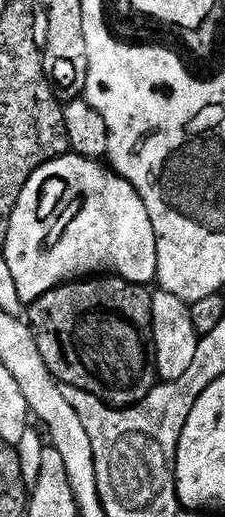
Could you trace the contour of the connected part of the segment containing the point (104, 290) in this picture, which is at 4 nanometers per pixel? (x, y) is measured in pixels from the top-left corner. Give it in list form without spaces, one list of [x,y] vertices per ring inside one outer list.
[[[88,276],[83,280],[66,282],[62,286],[56,286],[50,292],[31,303],[26,310],[26,321],[32,327],[32,335],[36,338],[38,352],[42,352],[42,360],[46,360],[46,368],[50,368],[52,377],[64,386],[73,386],[82,392],[90,392],[98,396],[103,402],[109,404],[135,404],[152,391],[157,385],[158,375],[154,369],[154,358],[150,353],[150,339],[152,337],[152,294],[148,286],[139,286],[128,282],[125,278],[115,276]]]

